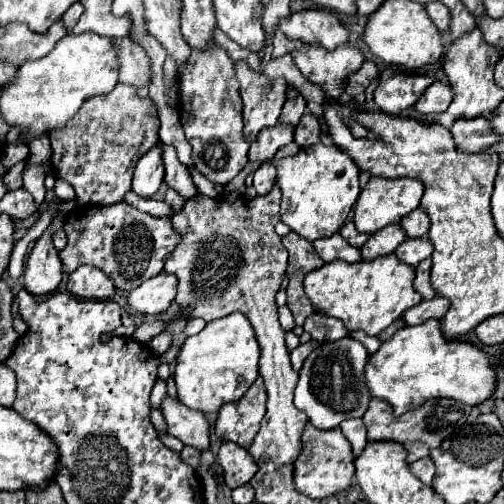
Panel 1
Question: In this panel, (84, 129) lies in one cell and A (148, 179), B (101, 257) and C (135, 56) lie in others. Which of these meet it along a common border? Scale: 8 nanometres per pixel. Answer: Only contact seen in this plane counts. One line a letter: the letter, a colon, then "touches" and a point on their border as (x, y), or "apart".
A: touches (135, 166)
B: touches (100, 206)
C: touches (128, 84)

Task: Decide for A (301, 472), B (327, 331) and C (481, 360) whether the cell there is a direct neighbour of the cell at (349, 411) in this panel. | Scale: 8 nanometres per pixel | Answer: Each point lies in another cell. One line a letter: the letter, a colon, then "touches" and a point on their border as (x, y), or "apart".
A: touches (321, 428)
B: touches (335, 340)
C: touches (365, 379)

